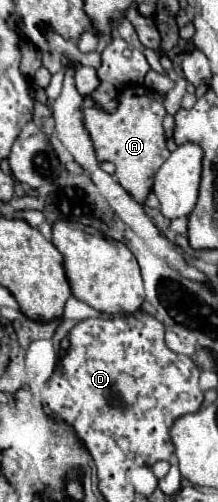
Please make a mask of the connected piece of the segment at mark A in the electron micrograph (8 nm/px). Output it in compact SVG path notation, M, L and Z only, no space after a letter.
M146 85L124 87L118 95L118 107L112 113L96 107L96 101L92 97L84 99L86 129L94 139L98 161L112 161L116 165L114 175L118 183L122 183L122 187L126 187L126 191L130 191L130 195L138 203L144 203L152 193L154 173L170 157L162 127L164 117L164 95L148 89Z

